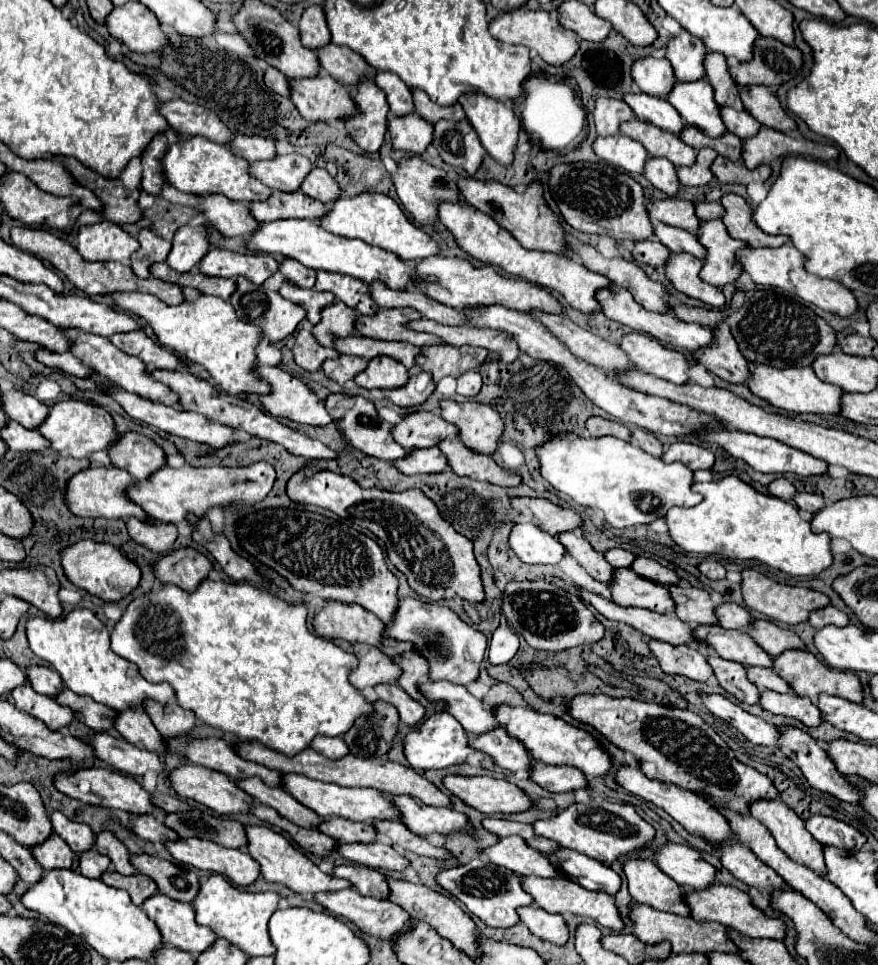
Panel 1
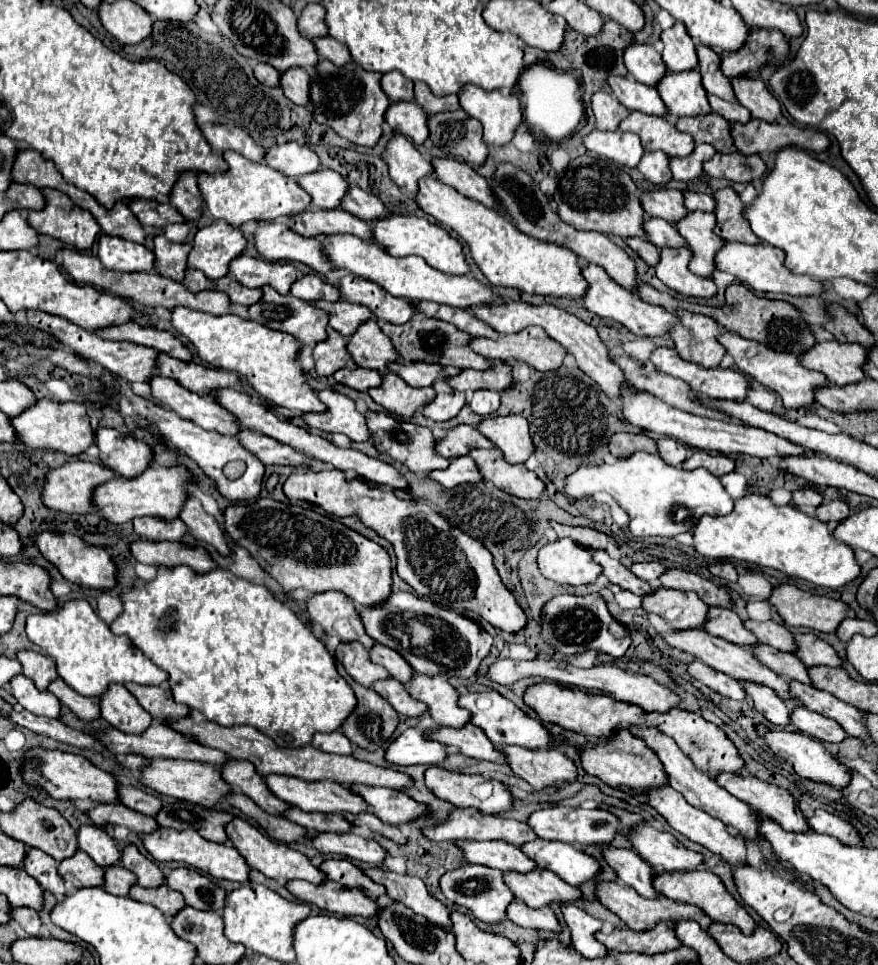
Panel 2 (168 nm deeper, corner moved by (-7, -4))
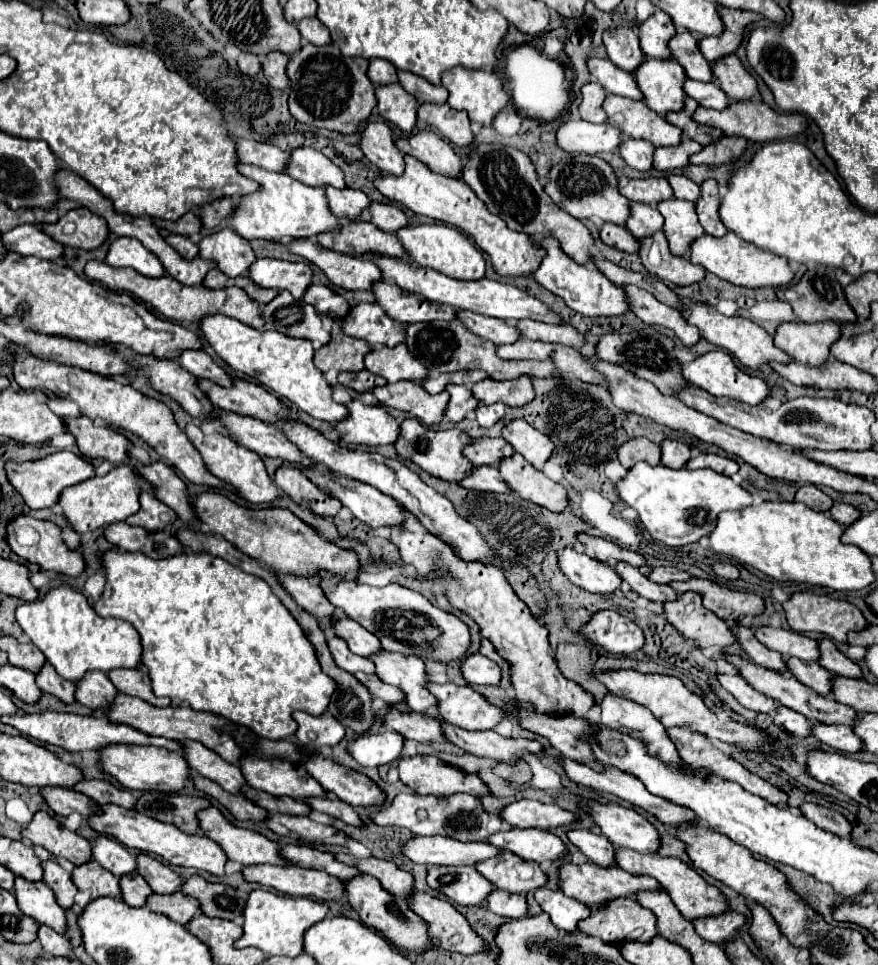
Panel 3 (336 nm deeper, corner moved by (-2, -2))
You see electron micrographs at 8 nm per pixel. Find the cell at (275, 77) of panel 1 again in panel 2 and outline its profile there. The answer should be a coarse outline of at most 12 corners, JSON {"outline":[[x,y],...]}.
{"outline":[[267,63],[255,65],[255,77],[267,87],[279,85],[279,71]]}

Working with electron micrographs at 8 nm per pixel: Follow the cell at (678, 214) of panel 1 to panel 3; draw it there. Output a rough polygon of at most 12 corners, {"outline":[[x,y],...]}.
{"outline":[[656,177],[622,181],[630,201],[656,205],[672,199],[670,183]]}

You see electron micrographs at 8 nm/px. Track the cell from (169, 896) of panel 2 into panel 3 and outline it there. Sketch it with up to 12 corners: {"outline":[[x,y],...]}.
{"outline":[[180,891],[148,897],[146,907],[186,925],[200,903]]}

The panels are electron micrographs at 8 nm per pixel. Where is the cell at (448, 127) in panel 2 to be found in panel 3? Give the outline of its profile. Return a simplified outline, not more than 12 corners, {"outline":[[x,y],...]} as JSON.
{"outline":[[424,103],[418,119],[456,147],[474,141],[468,113]]}

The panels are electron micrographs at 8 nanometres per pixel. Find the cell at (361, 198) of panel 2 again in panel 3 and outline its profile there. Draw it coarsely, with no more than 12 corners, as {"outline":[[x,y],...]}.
{"outline":[[370,201],[360,219],[396,233],[406,215],[396,205]]}

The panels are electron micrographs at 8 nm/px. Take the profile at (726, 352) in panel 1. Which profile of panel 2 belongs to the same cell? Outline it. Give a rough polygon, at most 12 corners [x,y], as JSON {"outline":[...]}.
{"outline":[[679,309],[669,329],[685,361],[717,367],[721,327]]}

